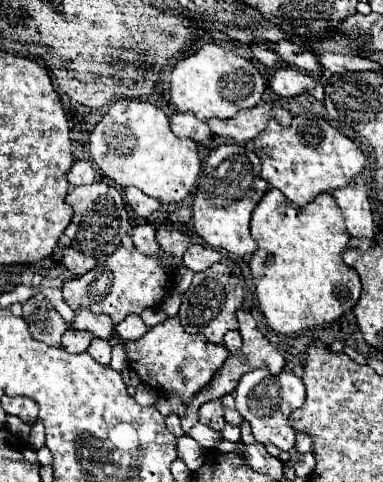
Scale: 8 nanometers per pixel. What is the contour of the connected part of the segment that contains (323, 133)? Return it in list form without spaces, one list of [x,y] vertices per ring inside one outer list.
[[[309,115],[293,117],[289,127],[281,127],[277,119],[271,119],[265,131],[253,139],[253,151],[261,159],[261,177],[301,207],[319,193],[345,187],[365,167],[365,155],[351,139]]]

